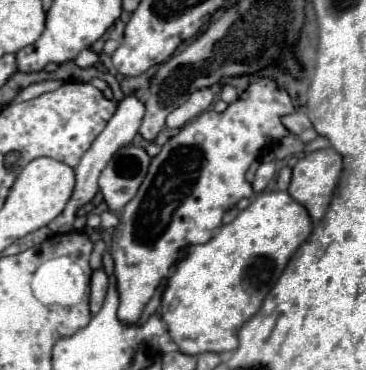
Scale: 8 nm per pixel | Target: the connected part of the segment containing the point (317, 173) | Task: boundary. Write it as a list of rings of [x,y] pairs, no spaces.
[[[334,148],[310,152],[292,168],[292,184],[288,194],[310,212],[314,224],[318,224],[326,214],[340,174],[342,156]]]

